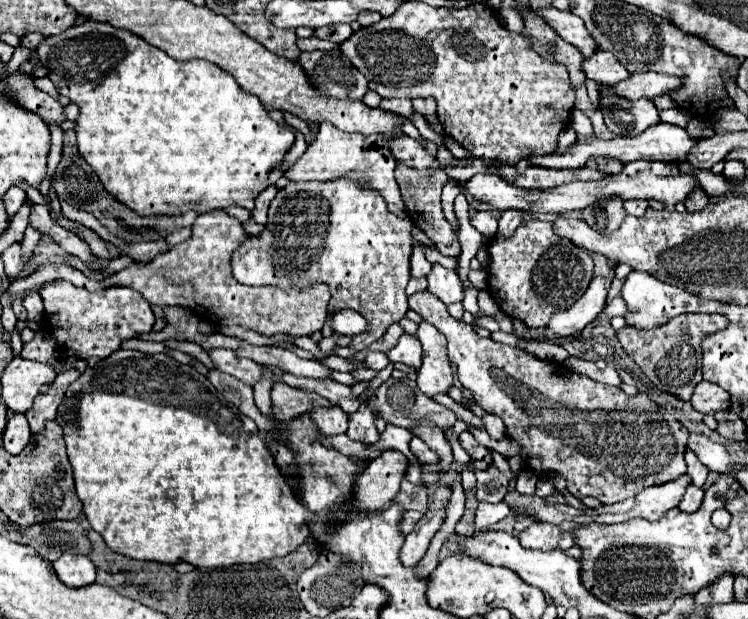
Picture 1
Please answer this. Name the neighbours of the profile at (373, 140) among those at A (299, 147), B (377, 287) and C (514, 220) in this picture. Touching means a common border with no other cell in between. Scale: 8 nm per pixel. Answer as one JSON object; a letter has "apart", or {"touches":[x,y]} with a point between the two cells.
{"A":{"touches":[296,160]},"B":{"touches":[380,195]},"C":"apart"}

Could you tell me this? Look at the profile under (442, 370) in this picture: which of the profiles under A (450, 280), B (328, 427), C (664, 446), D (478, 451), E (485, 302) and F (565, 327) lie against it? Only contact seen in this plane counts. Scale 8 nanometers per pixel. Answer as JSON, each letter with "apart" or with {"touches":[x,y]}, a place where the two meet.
{"A":"apart","B":"apart","C":{"touches":[444,337]},"D":"apart","E":"apart","F":"apart"}

